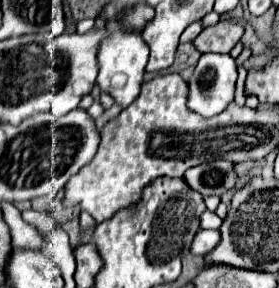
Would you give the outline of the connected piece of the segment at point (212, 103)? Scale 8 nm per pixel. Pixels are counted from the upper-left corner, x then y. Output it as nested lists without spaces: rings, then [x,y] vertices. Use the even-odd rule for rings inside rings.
[[[206,52],[200,56],[190,78],[188,108],[210,118],[234,100],[236,64],[230,54]]]

